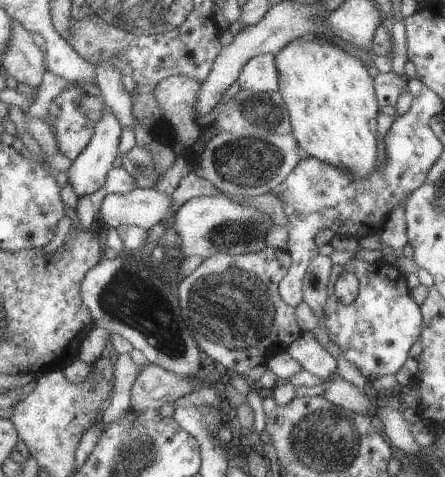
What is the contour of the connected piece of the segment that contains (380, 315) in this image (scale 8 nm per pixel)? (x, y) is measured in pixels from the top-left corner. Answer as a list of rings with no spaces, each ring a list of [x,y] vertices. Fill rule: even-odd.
[[[353,258],[340,267],[332,264],[323,315],[323,325],[328,338],[338,347],[341,355],[360,371],[366,381],[383,375],[395,375],[408,358],[411,345],[421,333],[419,306],[411,297],[404,274],[382,258],[373,263]],[[340,271],[352,272],[358,280],[358,295],[349,305],[341,305],[333,295],[333,284]]]

